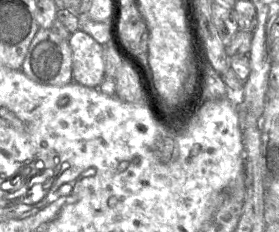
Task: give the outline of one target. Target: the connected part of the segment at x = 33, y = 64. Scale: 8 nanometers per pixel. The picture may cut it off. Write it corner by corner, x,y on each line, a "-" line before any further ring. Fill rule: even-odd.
39,27
21,72
28,79
45,86
65,86
73,82
72,51
68,40
51,29

